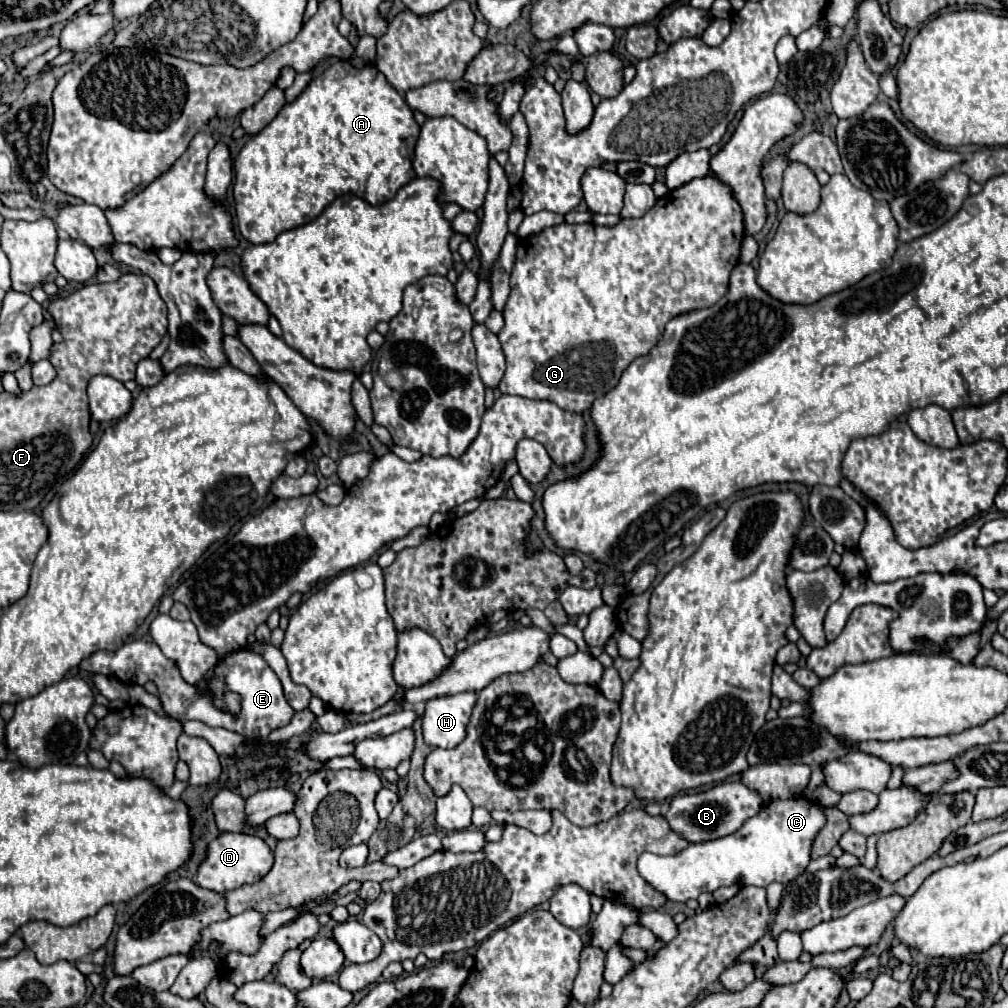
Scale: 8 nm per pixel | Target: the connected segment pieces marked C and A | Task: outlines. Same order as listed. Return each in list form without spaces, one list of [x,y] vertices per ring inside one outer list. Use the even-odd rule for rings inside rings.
[[[805,797],[771,801],[753,819],[745,821],[745,825],[733,835],[715,839],[713,843],[687,845],[675,855],[643,853],[637,861],[637,869],[653,889],[679,903],[697,899],[703,891],[711,893],[723,885],[767,887],[773,881],[787,885],[809,865],[811,843],[823,825],[825,815],[819,803]]]
[[[347,61],[331,65],[313,79],[295,101],[287,103],[261,133],[251,137],[237,155],[233,197],[241,235],[255,245],[273,243],[283,231],[317,219],[317,215],[343,193],[357,195],[371,205],[391,201],[403,185],[415,179],[413,157],[417,139],[419,125],[415,123],[413,111],[377,67],[357,69]]]

